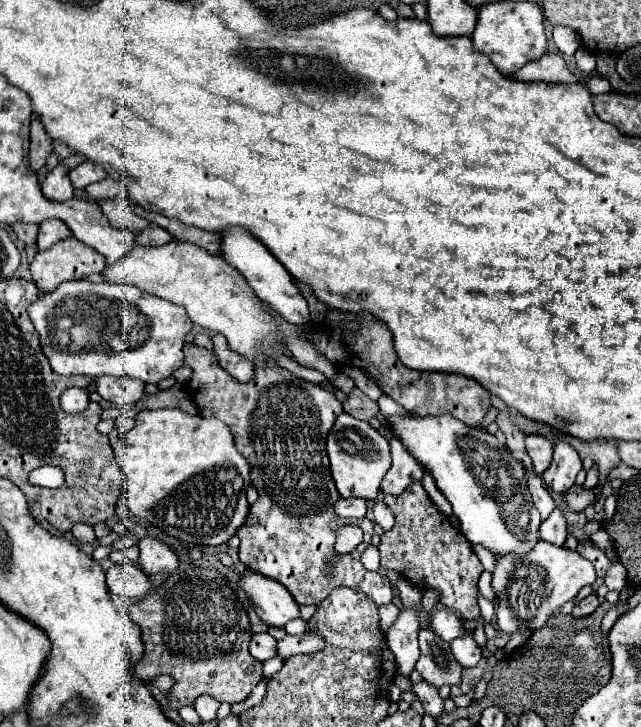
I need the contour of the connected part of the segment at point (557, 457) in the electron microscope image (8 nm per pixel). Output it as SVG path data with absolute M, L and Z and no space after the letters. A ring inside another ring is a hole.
M564 440L554 442L554 460L548 466L548 470L542 474L546 486L552 492L566 492L572 488L576 474L582 470L582 460L578 452Z

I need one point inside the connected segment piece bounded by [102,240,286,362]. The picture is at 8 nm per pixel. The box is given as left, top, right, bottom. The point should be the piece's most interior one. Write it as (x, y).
(216, 297)

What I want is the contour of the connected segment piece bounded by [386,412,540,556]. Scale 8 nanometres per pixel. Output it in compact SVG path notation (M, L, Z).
M444 412L440 416L386 416L388 430L408 448L408 452L430 472L434 478L438 490L448 498L452 504L454 514L460 520L460 532L472 542L482 544L496 552L506 552L514 556L524 556L532 544L538 540L538 526L540 526L540 514L532 502L526 470L520 460L516 460L510 450L498 442L498 438L482 428L470 428L452 414Z

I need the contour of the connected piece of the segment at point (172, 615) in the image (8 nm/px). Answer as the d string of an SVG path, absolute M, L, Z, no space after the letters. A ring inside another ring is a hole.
M186 568L182 572L174 572L168 580L152 594L144 596L140 602L128 608L132 620L142 630L144 656L136 664L136 676L142 682L150 682L160 674L170 674L174 678L174 686L168 692L168 700L172 708L182 708L194 704L194 700L202 694L214 696L218 702L244 702L252 688L264 678L262 664L252 658L248 652L250 642L250 624L248 614L238 602L234 590L226 584L224 574L208 568Z

